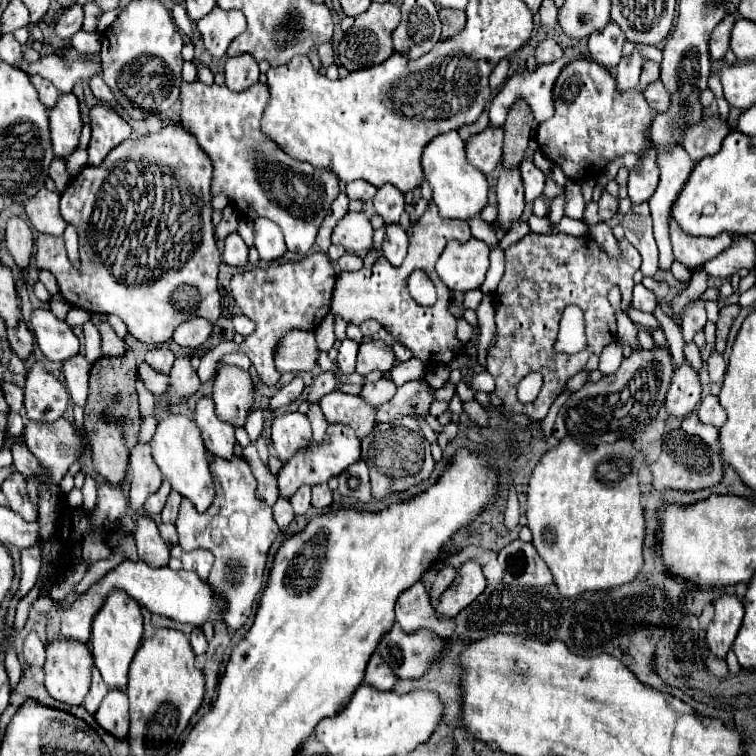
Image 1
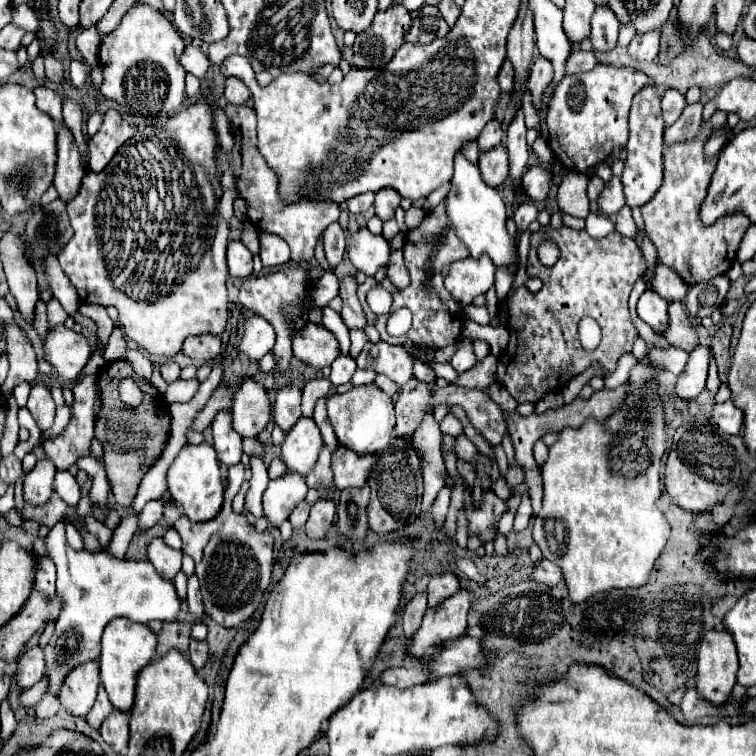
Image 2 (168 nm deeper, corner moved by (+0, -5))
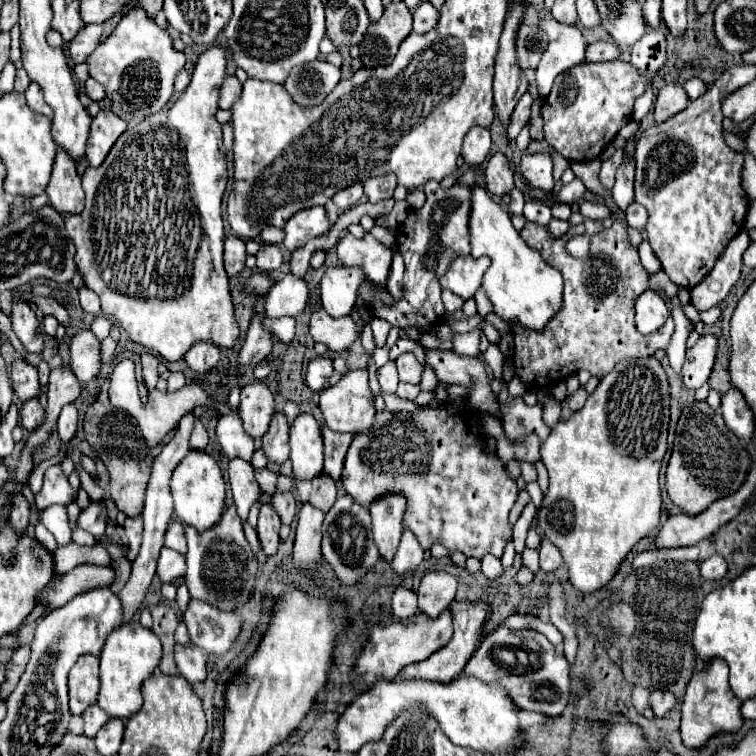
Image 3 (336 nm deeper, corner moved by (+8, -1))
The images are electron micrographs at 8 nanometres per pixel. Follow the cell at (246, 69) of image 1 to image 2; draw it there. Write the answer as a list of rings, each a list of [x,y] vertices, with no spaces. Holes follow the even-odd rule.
[[[230,76],[230,78],[226,78],[224,96],[230,104],[244,104],[250,98],[250,90],[242,80],[238,80],[236,76]]]

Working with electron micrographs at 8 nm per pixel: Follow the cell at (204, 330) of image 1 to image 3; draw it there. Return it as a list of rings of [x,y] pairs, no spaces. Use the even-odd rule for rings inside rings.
[[[198,342],[186,352],[184,360],[196,374],[206,374],[214,366],[218,366],[220,350],[212,342]]]

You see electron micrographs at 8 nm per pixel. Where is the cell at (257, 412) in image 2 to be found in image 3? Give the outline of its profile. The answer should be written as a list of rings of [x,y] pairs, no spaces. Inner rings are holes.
[[[254,382],[242,388],[240,392],[240,418],[244,422],[244,430],[260,440],[270,426],[274,410],[274,394],[264,382]]]

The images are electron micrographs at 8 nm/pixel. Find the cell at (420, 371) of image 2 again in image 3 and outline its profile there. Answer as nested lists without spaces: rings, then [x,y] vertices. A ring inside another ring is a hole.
[[[410,530],[402,532],[402,540],[400,540],[400,548],[392,560],[392,568],[396,574],[404,574],[414,570],[420,562],[424,560],[424,550],[420,548],[418,540],[414,538],[414,534]]]

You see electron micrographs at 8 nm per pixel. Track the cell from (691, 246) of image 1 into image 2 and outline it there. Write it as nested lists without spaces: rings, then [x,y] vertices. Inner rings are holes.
[[[714,112],[712,118],[704,122],[700,136],[694,142],[672,144],[664,148],[664,180],[652,200],[648,200],[640,210],[646,226],[646,234],[658,248],[660,264],[672,268],[688,286],[710,280],[714,276],[726,274],[736,262],[738,246],[750,226],[746,216],[726,216],[720,218],[714,226],[704,226],[698,218],[698,208],[706,196],[710,184],[716,156],[704,158],[702,148],[710,130],[726,124],[724,112]]]

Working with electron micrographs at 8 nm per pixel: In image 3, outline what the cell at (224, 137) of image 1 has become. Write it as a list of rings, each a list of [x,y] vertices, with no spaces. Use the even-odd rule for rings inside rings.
[[[314,206],[314,208],[302,210],[302,212],[294,214],[284,226],[284,232],[286,232],[284,248],[292,252],[292,250],[304,246],[310,238],[316,238],[316,236],[328,232],[330,226],[332,224],[326,216],[324,206]]]

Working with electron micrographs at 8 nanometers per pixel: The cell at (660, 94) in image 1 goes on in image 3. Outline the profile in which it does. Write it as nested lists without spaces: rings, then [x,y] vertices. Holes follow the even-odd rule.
[[[666,84],[660,88],[656,104],[654,104],[654,118],[656,122],[668,120],[676,112],[684,110],[688,106],[688,94],[678,84]]]

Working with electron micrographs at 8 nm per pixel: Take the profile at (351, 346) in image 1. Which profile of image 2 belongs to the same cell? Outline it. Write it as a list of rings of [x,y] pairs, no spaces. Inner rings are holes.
[[[340,354],[334,362],[332,362],[332,372],[330,372],[330,380],[334,386],[340,386],[340,384],[346,384],[350,382],[354,370],[356,370],[356,362],[348,356],[348,354]]]

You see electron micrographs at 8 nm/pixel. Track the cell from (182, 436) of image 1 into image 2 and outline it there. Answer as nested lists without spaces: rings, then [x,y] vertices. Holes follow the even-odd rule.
[[[186,442],[182,446],[182,450],[178,452],[178,456],[174,458],[174,462],[170,464],[170,468],[166,472],[166,482],[168,482],[168,490],[174,498],[174,502],[182,506],[184,514],[192,522],[212,520],[218,514],[218,510],[222,508],[222,494],[224,494],[222,472],[220,472],[220,464],[216,460],[216,452],[208,442],[202,442],[198,446]]]

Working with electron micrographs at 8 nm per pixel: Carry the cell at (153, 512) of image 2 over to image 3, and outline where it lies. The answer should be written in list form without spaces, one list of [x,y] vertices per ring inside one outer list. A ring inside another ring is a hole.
[[[126,518],[124,532],[126,532],[128,542],[130,542],[130,554],[128,554],[128,558],[134,560],[134,556],[140,550],[140,542],[142,542],[142,518]]]

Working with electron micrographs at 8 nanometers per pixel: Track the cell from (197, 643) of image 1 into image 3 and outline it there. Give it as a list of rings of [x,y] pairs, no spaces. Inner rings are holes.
[[[176,644],[176,666],[190,686],[206,680],[208,656],[194,644]]]

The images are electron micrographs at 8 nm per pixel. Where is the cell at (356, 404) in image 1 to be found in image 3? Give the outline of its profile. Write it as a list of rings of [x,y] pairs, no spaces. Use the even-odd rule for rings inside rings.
[[[352,370],[348,374],[344,374],[338,384],[328,386],[322,394],[320,394],[320,410],[324,414],[326,426],[334,432],[352,432],[352,434],[360,434],[366,432],[372,422],[374,422],[374,404],[372,404],[372,392],[368,388],[368,372],[362,370]]]

